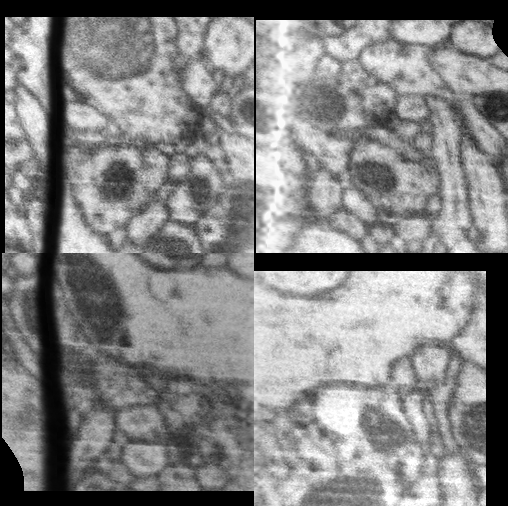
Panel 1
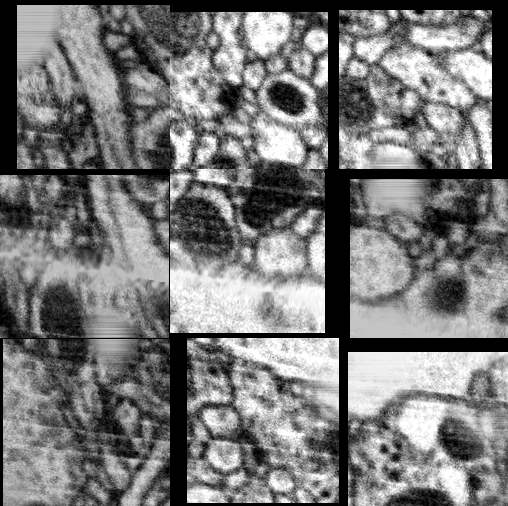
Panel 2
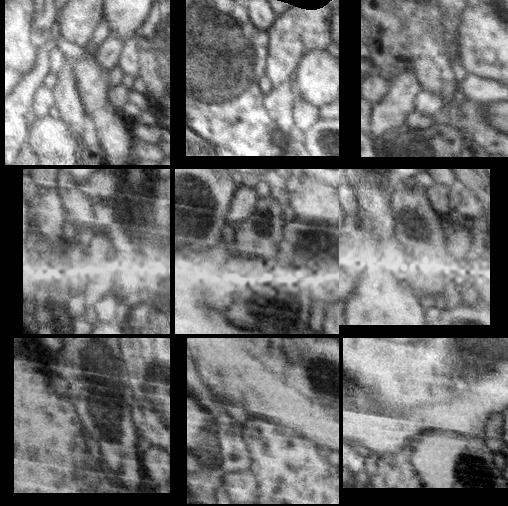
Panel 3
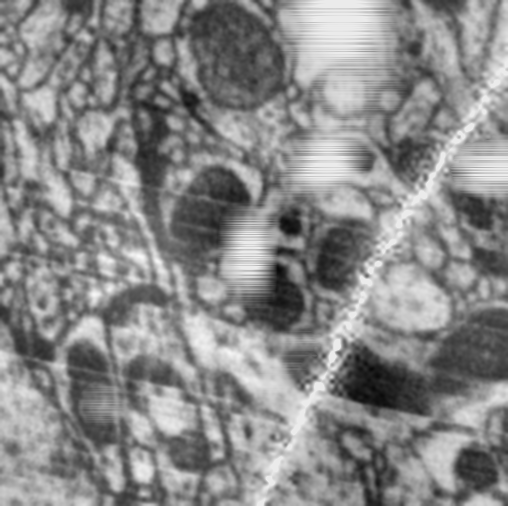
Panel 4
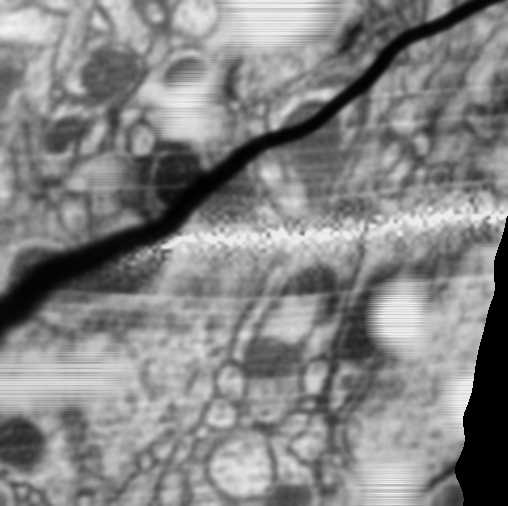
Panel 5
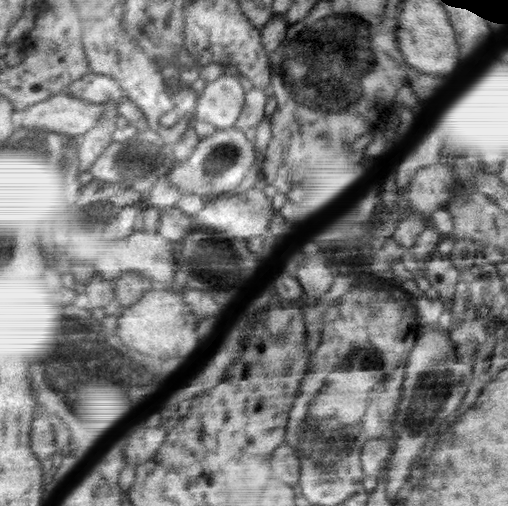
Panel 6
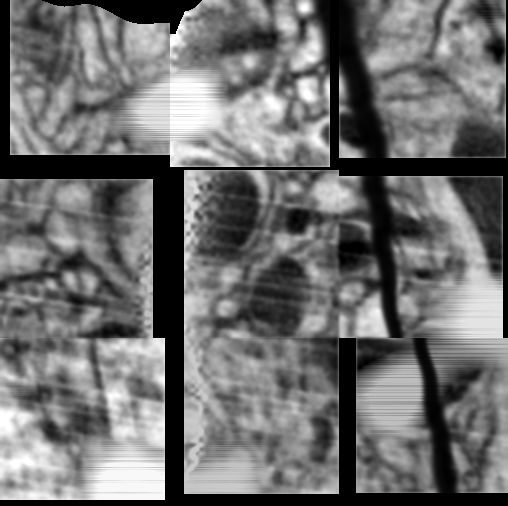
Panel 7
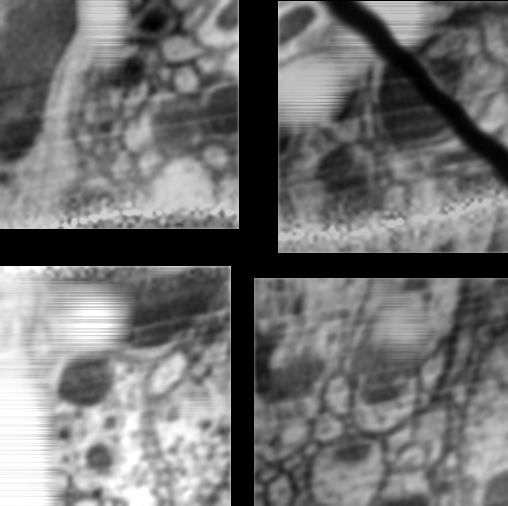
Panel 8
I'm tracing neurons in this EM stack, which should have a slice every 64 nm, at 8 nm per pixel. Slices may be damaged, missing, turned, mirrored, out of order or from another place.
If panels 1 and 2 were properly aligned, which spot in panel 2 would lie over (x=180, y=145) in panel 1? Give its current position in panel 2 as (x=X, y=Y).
(x=212, y=122)

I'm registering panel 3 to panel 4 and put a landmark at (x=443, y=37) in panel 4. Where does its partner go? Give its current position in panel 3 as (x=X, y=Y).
(x=421, y=25)

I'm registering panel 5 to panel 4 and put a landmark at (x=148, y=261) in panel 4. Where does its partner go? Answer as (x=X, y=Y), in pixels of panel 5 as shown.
(x=354, y=173)

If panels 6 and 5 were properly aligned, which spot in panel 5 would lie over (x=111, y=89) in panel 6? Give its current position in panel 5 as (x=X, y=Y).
(x=84, y=0)

